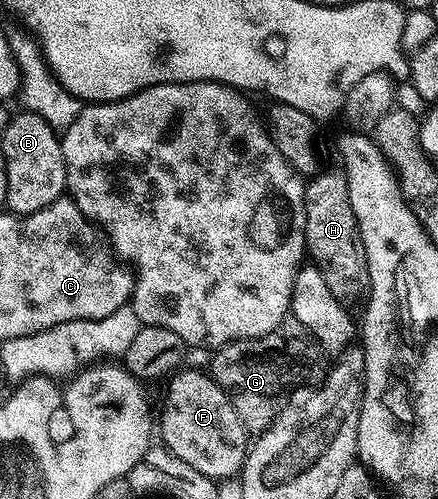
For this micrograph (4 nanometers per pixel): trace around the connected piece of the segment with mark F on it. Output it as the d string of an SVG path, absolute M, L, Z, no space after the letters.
M188 368L169 377L170 385L162 400L162 417L156 420L157 431L158 428L162 431L161 447L215 482L237 477L248 451L244 422L240 422L240 414L236 414L228 394L210 375Z

